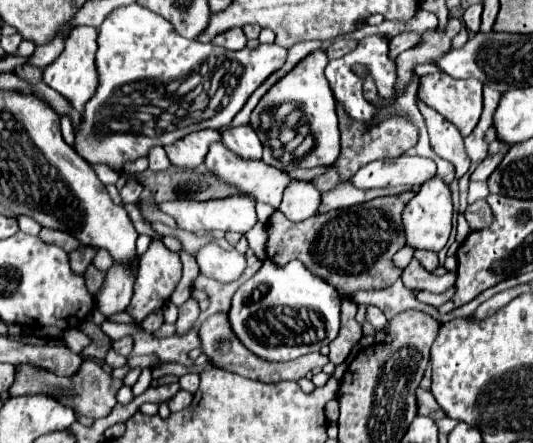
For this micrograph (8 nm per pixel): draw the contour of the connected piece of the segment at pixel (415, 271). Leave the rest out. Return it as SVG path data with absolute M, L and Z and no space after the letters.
M417 258L411 260L411 264L401 274L403 284L409 290L427 290L433 293L442 293L453 286L456 281L456 272L448 272L442 276L435 276L417 262Z

